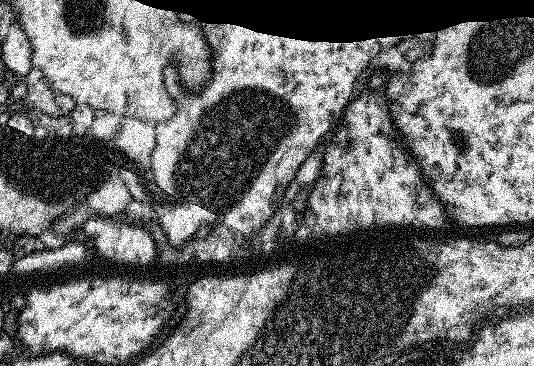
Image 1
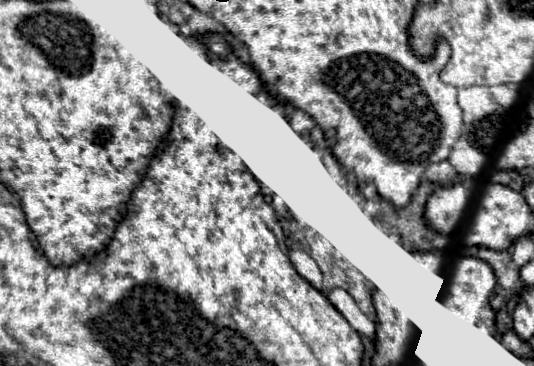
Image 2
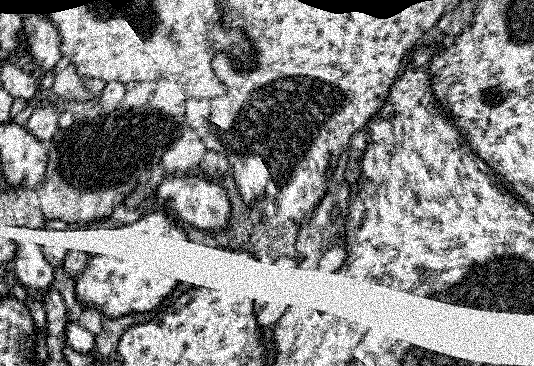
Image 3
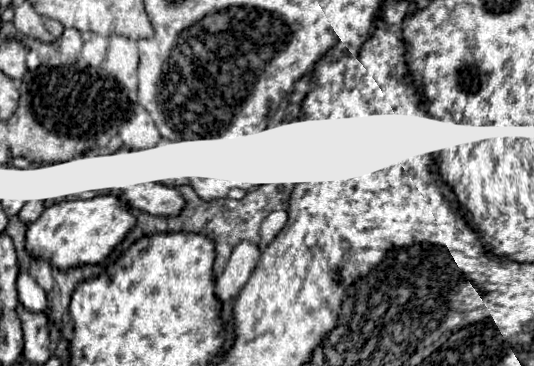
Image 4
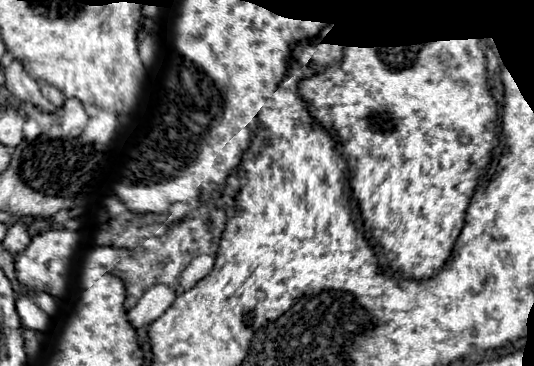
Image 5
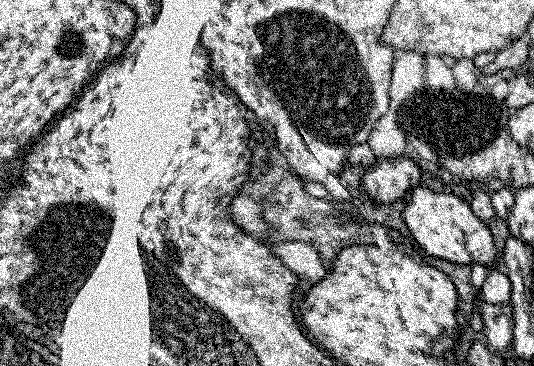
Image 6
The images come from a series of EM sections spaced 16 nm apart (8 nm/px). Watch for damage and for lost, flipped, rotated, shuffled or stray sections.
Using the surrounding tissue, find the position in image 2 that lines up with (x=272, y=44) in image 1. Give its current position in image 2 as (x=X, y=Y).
(x=349, y=9)

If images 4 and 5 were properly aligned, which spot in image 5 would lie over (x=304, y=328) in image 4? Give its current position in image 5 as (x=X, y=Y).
(x=215, y=355)

